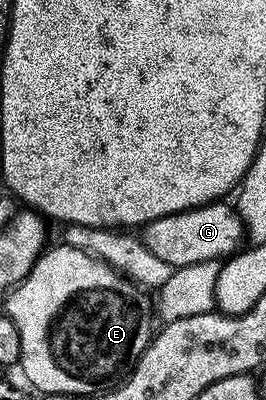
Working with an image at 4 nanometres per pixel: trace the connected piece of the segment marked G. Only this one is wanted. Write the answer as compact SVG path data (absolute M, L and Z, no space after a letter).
M227 202L203 204L199 208L181 210L165 218L142 225L142 242L153 254L174 269L193 266L210 260L222 261L240 251L245 229L234 207Z

